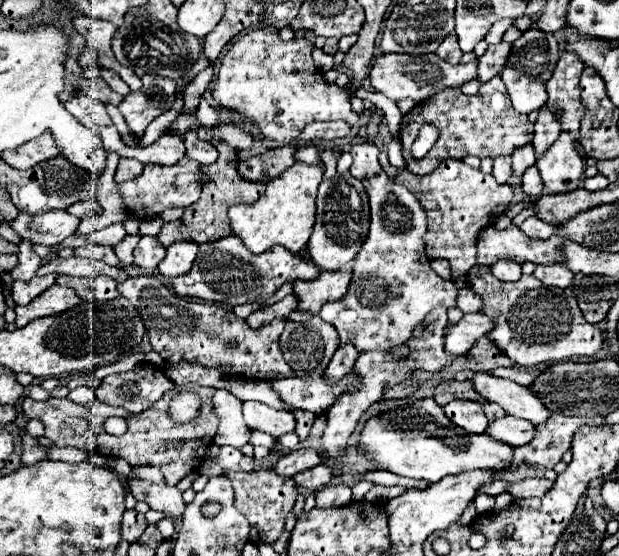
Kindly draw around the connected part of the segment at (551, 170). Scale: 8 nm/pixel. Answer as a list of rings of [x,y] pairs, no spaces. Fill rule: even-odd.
[[[561,132],[559,138],[537,158],[547,194],[567,194],[579,188],[585,170],[583,156],[575,150],[575,136]]]

